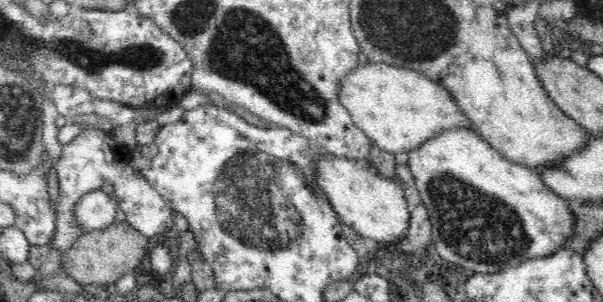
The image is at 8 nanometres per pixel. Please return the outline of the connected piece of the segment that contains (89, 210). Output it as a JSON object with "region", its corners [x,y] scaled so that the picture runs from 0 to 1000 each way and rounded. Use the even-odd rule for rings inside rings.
{"region":[[[171,626],[141,642],[126,682],[124,732],[136,772],[167,762],[184,748],[191,728],[196,672]]]}

